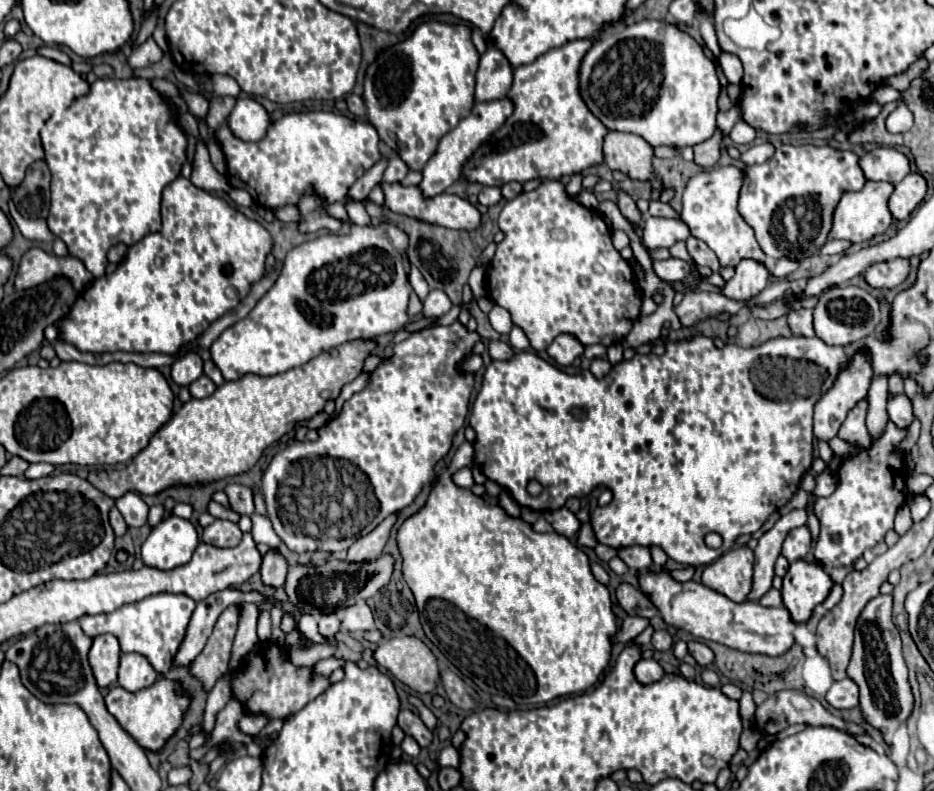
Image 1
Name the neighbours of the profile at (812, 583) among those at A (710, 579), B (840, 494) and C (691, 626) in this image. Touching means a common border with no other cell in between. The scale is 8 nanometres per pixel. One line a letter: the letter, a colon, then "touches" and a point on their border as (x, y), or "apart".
A: apart
B: touches (820, 563)
C: touches (790, 615)

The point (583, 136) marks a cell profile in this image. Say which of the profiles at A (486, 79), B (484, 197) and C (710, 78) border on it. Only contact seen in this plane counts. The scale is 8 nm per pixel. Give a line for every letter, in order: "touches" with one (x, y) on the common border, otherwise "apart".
A: touches (511, 83)
B: touches (492, 185)
C: touches (581, 96)

